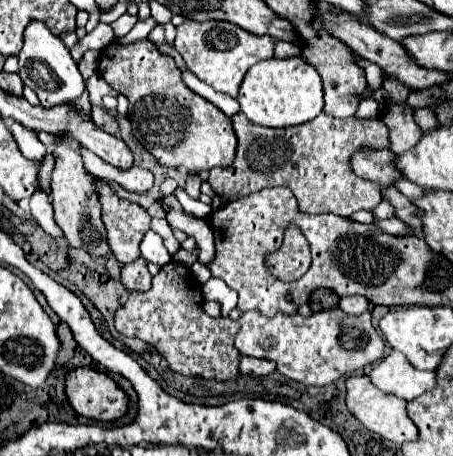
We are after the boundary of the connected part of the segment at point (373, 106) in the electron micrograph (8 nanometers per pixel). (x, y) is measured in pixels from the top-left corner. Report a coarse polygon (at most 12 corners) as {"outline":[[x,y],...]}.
{"outline":[[362,99],[356,117],[376,117],[380,105],[374,99]]}

